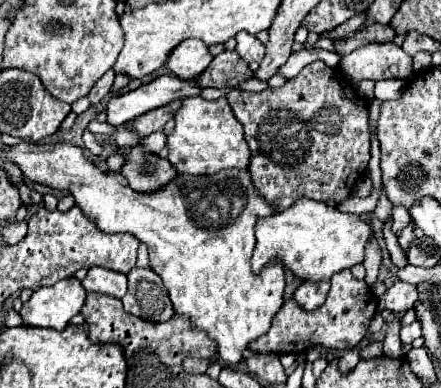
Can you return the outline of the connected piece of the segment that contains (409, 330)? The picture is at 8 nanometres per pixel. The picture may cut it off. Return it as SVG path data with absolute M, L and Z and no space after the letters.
M418 320L412 322L410 326L404 326L404 328L400 330L400 340L402 340L402 344L414 342L418 336L422 336L422 326L420 326Z

